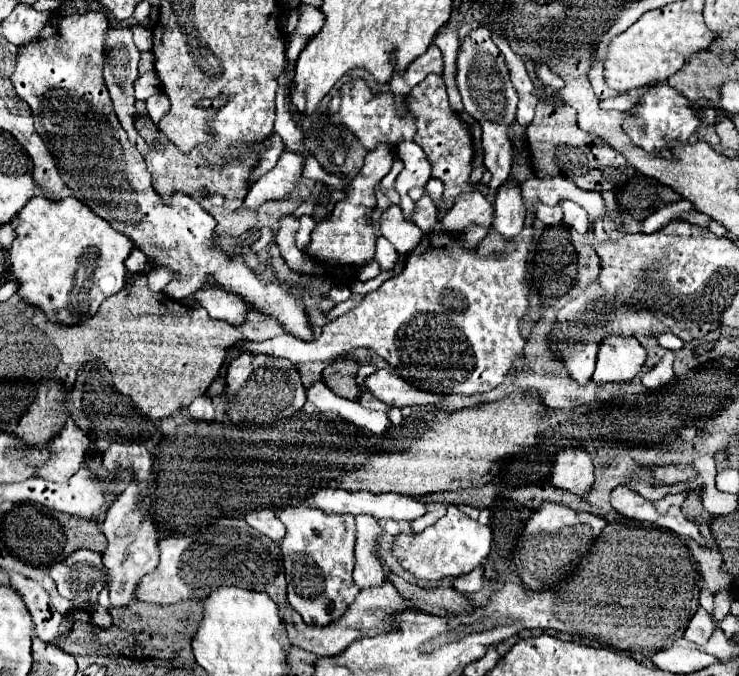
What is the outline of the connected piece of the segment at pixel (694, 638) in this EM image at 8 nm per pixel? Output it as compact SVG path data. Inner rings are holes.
M699 607L697 613L695 613L695 617L691 619L691 623L689 623L689 627L687 627L687 631L685 631L683 637L685 637L687 641L697 643L699 647L703 647L703 645L709 641L713 629L715 629L715 623L713 623L711 615L709 615L705 609Z

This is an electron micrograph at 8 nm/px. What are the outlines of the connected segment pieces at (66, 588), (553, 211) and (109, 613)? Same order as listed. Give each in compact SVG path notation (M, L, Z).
M77 549L65 561L49 567L49 577L55 581L57 591L79 605L97 603L97 595L107 583L101 555Z
M537 203L537 219L543 221L545 225L549 225L549 227L551 225L559 225L561 217L563 217L561 205L551 207L551 205L545 205L545 203Z
M95 605L91 617L91 623L101 627L101 629L109 629L113 625L113 611L111 608L106 609L100 605Z

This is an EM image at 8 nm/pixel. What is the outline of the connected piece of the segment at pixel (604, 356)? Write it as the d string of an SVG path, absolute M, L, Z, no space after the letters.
M607 337L599 345L595 383L633 381L647 359L647 351L635 337Z

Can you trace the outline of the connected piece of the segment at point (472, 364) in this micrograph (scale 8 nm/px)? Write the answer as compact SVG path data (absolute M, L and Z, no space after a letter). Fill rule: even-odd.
M527 215L525 227L519 237L505 241L497 233L489 233L477 249L467 251L463 249L461 241L451 233L431 233L425 235L423 241L405 257L405 267L397 277L385 281L375 293L363 297L363 301L343 313L341 317L333 319L323 327L323 333L317 341L305 343L295 339L289 333L277 335L273 339L261 343L237 343L227 349L225 363L231 363L239 357L239 353L253 353L253 355L271 355L283 357L291 363L307 363L307 361L335 361L335 357L345 355L353 349L367 347L379 353L405 381L415 385L417 389L429 393L485 393L501 385L505 379L511 363L519 359L525 339L519 333L519 321L527 311L527 253L531 241L531 223L533 215Z

